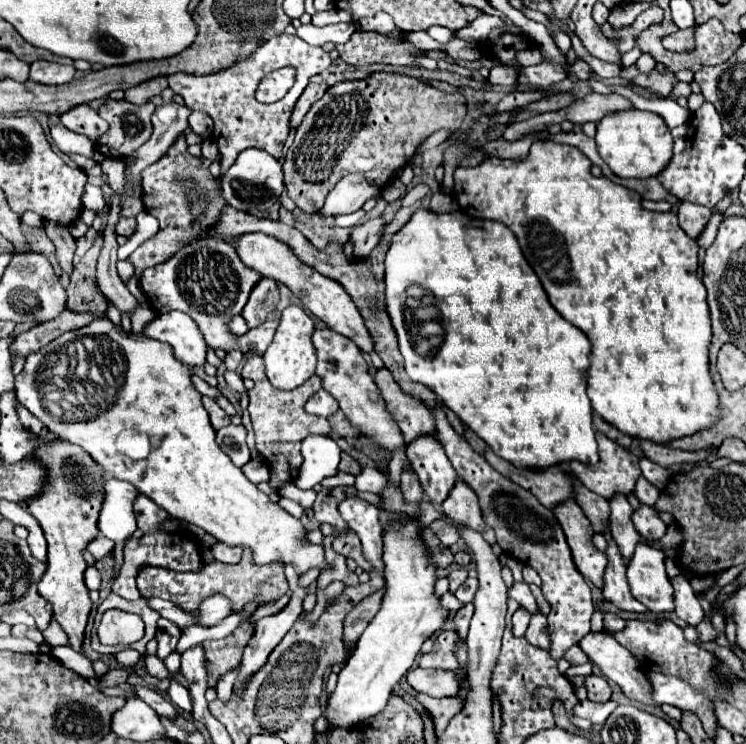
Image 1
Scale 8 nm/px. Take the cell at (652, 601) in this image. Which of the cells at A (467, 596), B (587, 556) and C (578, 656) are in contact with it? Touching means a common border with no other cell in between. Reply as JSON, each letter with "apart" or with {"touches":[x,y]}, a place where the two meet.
{"A":"apart","B":"apart","C":"apart"}

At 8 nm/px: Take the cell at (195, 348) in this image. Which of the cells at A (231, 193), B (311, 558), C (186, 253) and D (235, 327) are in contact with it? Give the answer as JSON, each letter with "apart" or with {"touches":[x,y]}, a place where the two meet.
{"A":"apart","B":{"touches":[169,347]},"C":{"touches":[190,318]},"D":"apart"}

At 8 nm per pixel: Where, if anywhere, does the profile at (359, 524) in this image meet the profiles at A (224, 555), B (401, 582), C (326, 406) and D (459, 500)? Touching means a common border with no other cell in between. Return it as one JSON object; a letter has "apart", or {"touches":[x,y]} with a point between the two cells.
{"A":"apart","B":{"touches":[382,553]},"C":"apart","D":"apart"}

